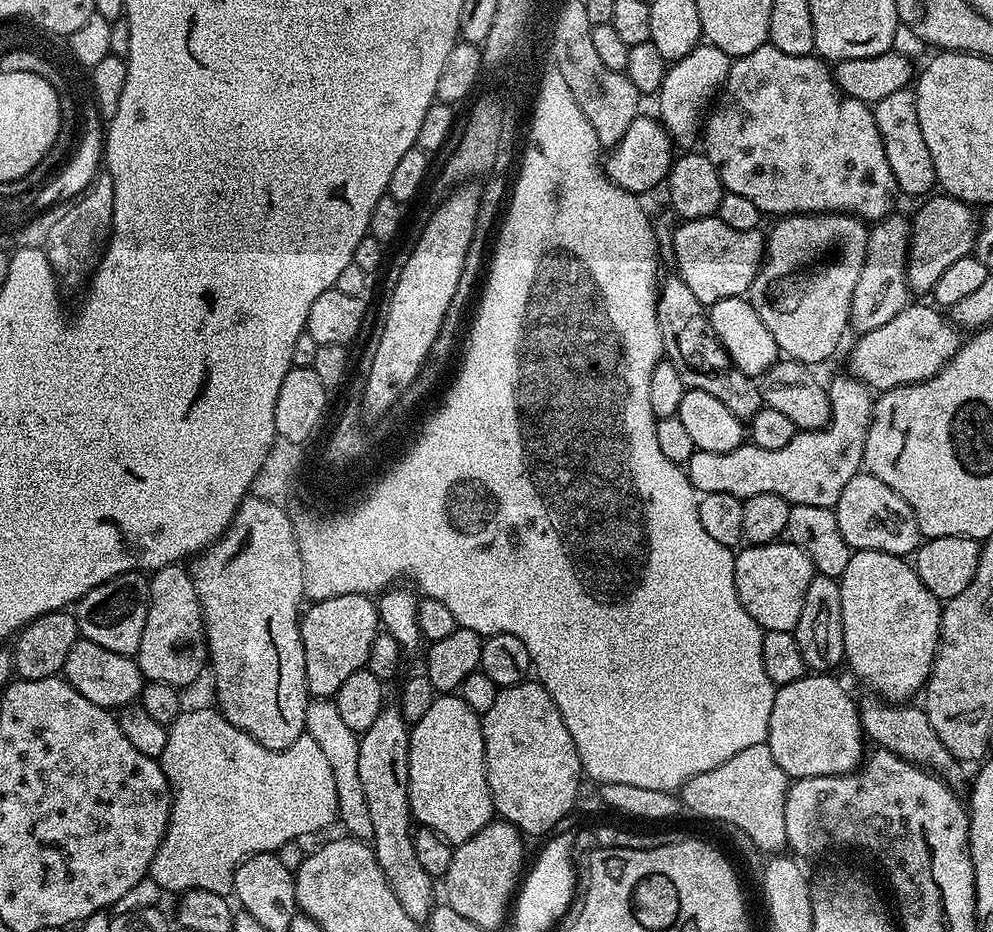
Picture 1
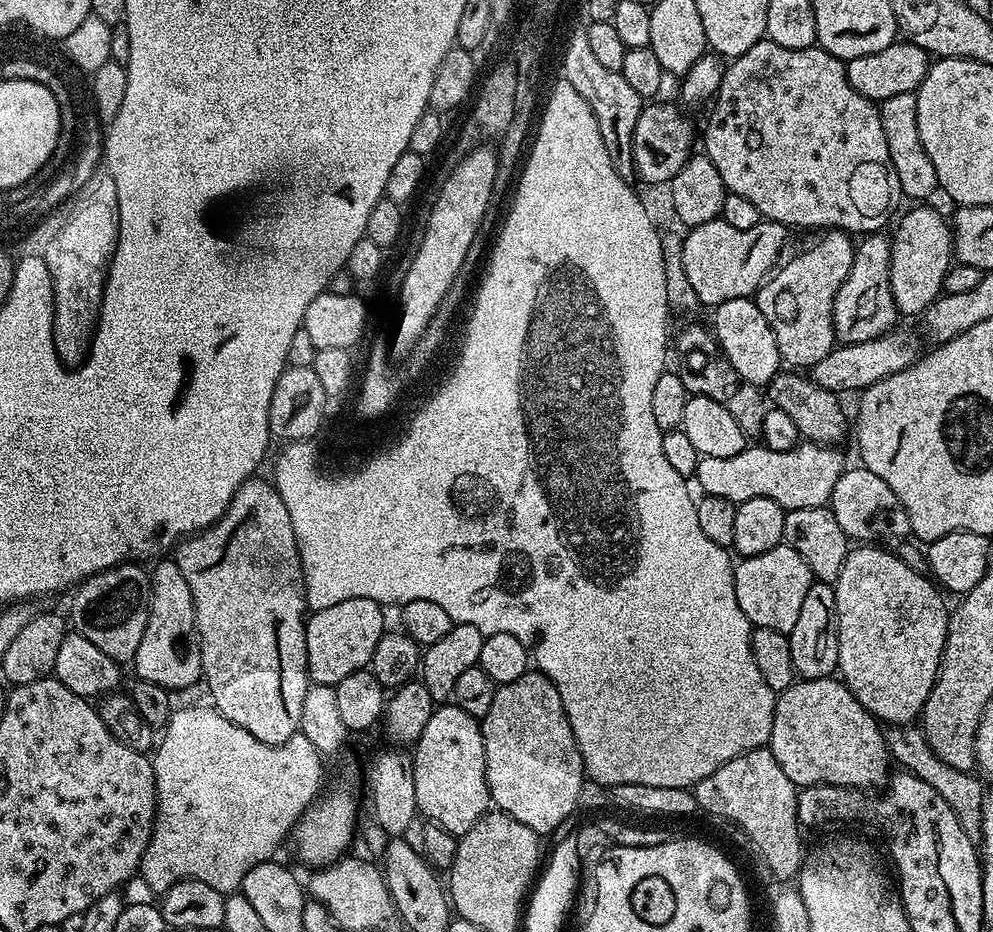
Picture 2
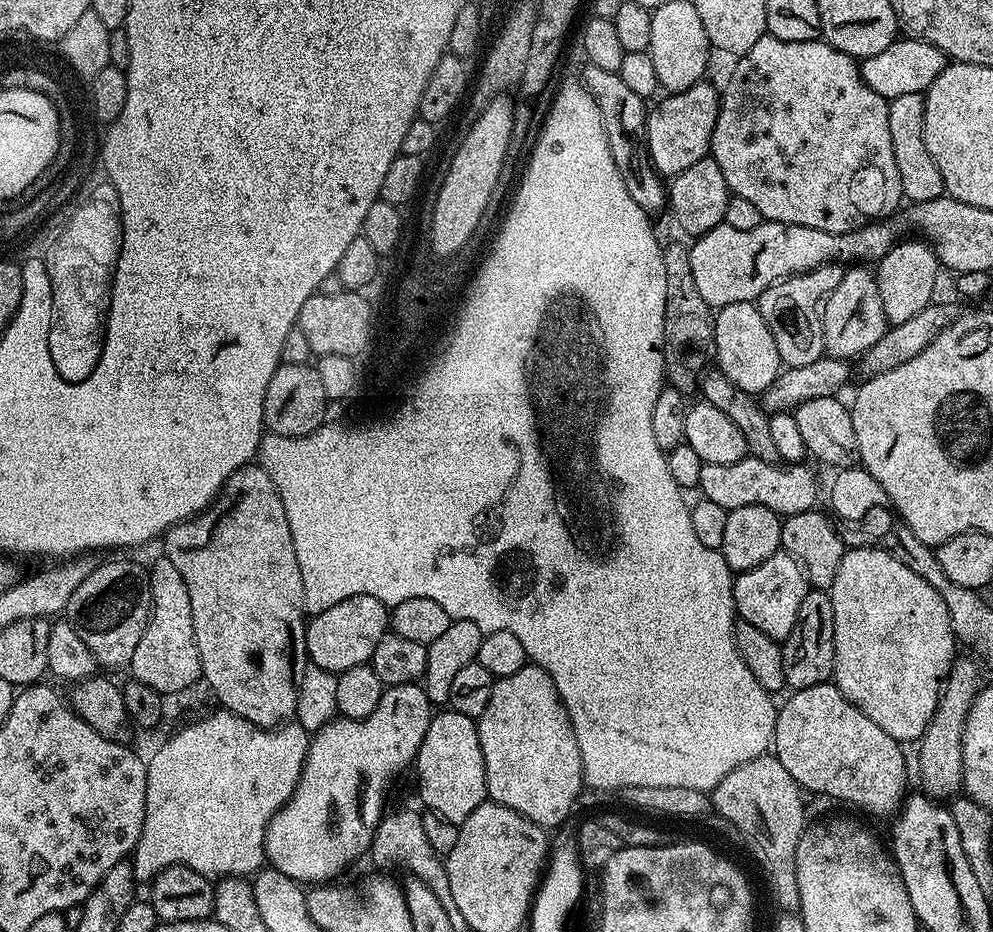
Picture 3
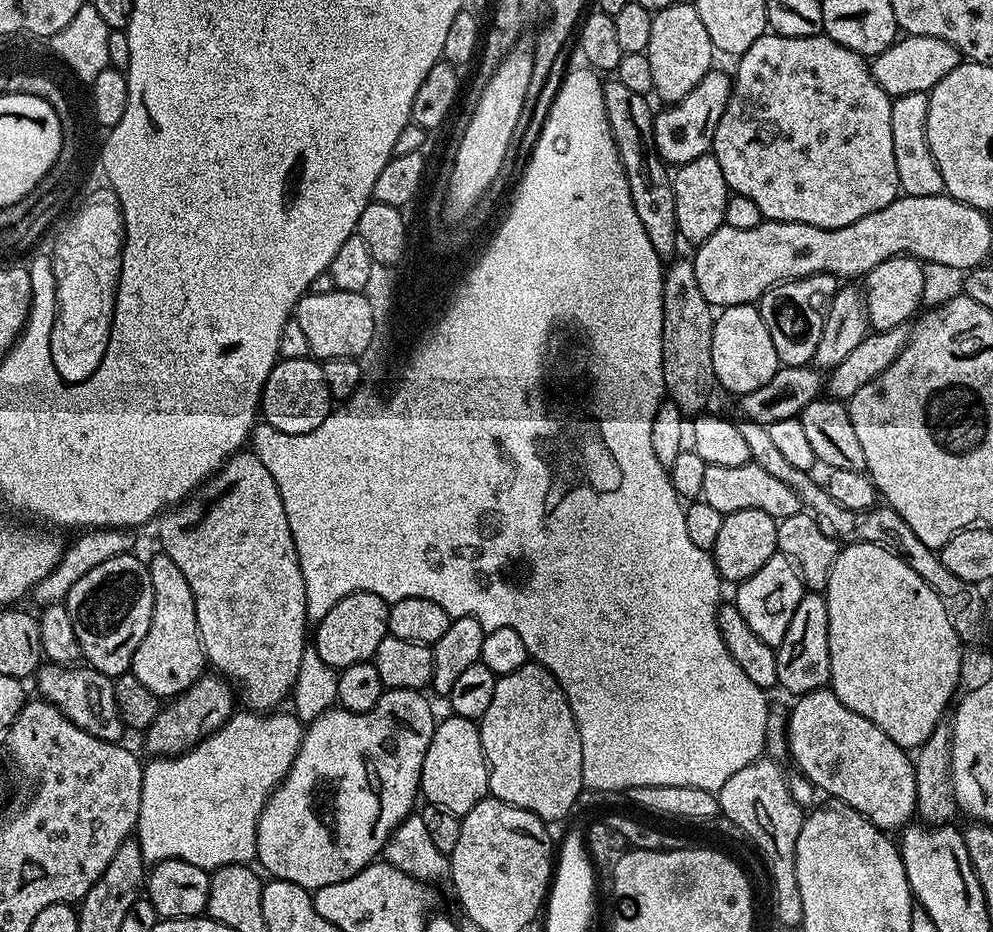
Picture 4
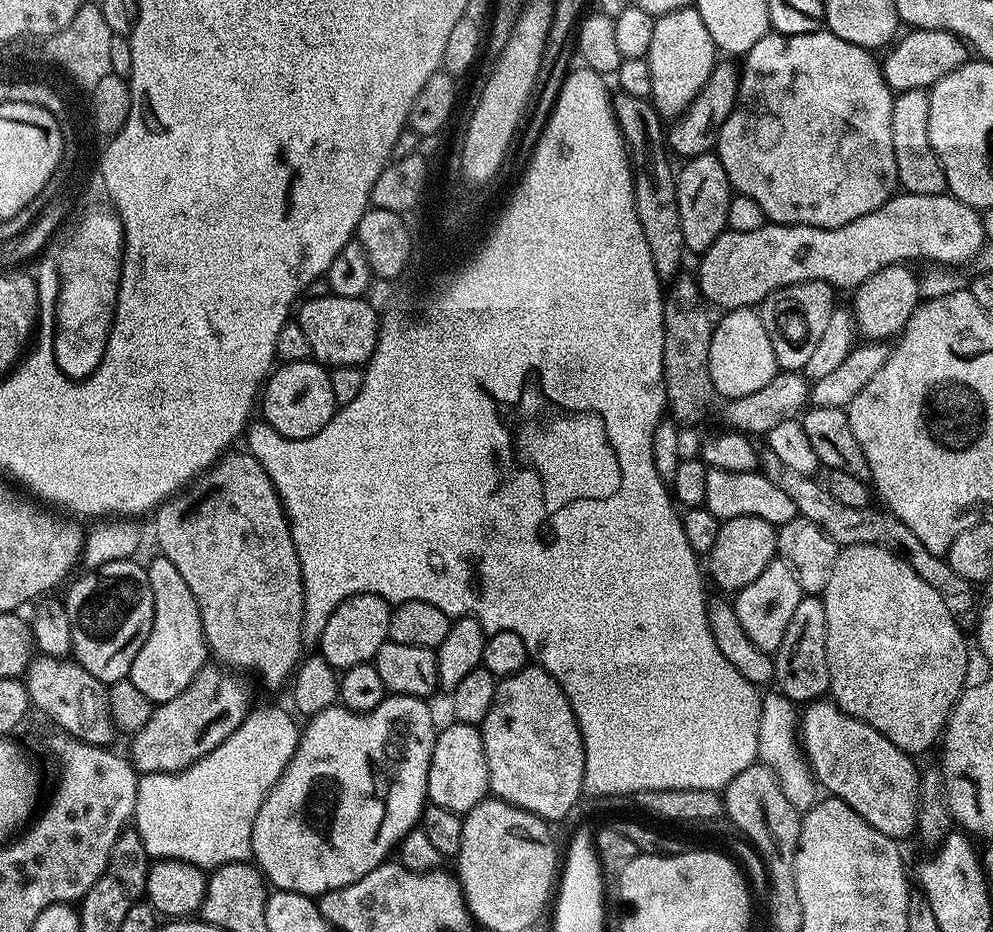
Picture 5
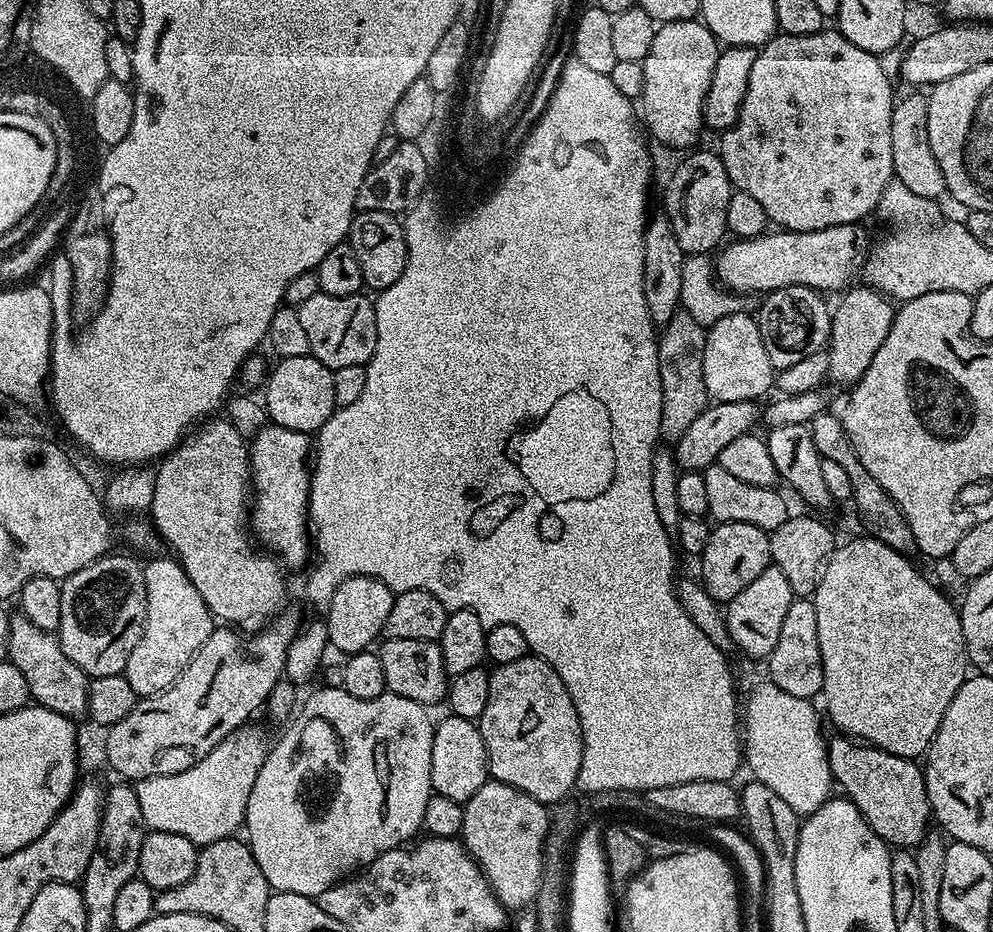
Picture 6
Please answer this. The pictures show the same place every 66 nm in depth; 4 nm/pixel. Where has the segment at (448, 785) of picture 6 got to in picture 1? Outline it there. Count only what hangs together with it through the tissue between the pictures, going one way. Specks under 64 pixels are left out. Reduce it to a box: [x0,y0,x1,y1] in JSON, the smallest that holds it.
[408,694,494,846]

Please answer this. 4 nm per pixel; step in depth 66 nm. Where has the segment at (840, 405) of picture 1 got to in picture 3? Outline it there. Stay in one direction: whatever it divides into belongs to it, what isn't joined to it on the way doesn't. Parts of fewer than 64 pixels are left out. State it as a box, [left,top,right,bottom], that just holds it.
[698,455,816,518]

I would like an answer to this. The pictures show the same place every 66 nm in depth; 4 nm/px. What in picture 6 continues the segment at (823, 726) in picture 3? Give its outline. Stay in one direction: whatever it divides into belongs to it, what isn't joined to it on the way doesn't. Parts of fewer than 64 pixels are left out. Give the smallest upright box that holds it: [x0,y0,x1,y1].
[827,734,930,850]

